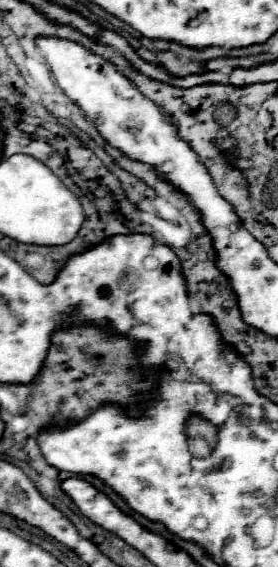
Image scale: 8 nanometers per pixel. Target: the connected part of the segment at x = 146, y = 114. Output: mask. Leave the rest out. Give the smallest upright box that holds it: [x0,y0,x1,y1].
[35,37,239,235]

